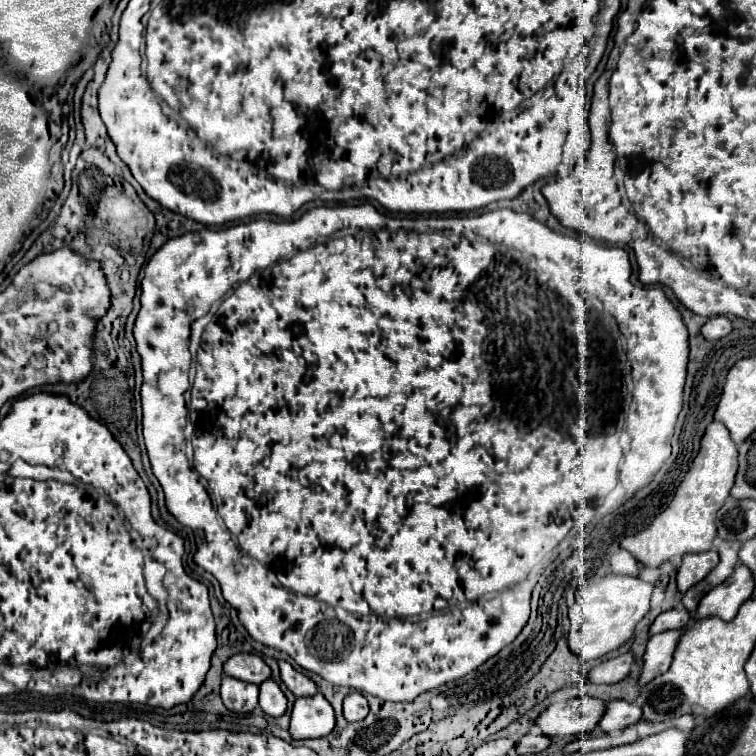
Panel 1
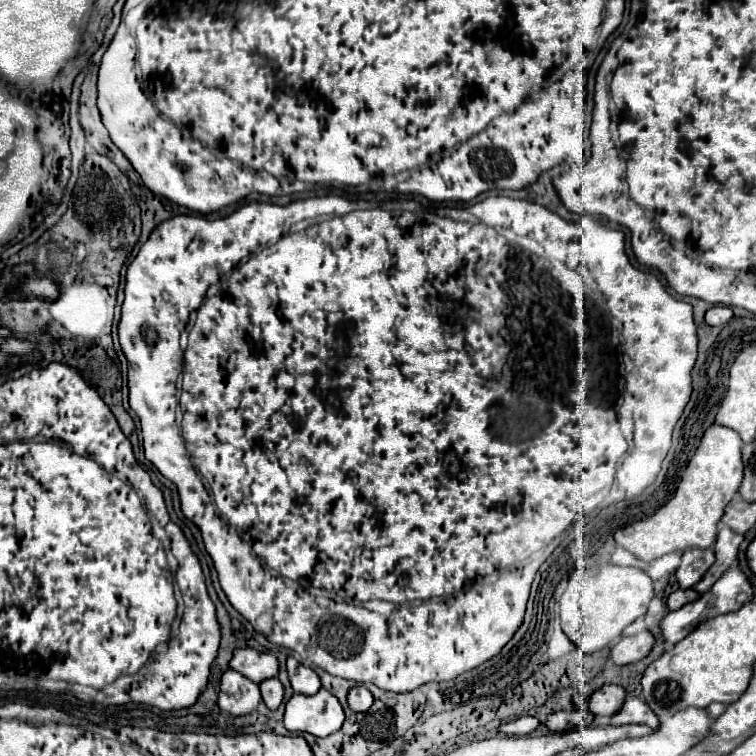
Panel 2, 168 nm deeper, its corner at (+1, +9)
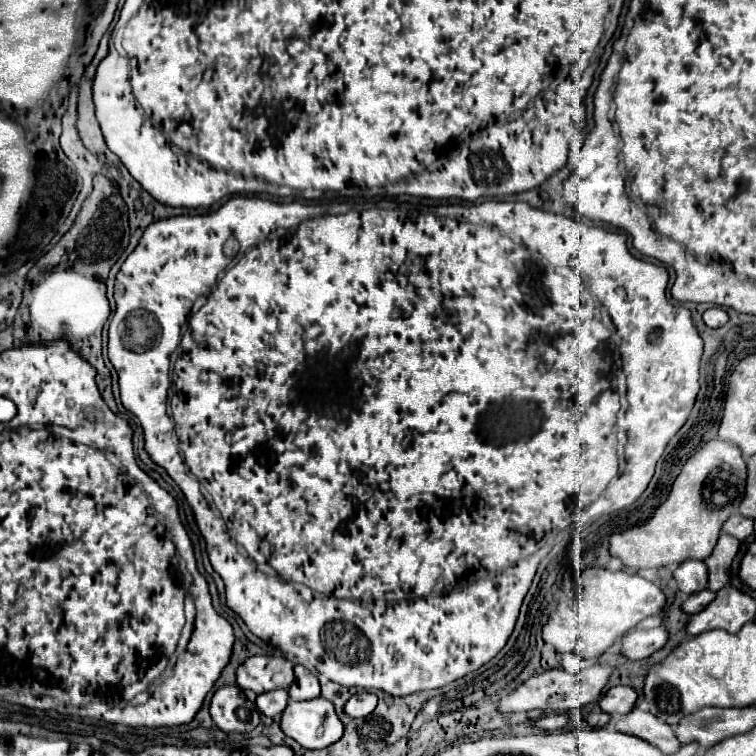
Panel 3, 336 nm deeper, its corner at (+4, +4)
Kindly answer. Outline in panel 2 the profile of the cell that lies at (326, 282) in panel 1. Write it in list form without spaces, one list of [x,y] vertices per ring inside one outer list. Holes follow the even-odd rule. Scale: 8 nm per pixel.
[[[339,195],[292,201],[284,207],[254,201],[222,219],[210,221],[200,215],[178,214],[158,223],[128,265],[118,339],[128,359],[128,403],[142,425],[146,459],[178,487],[182,513],[200,527],[206,551],[214,561],[222,591],[230,605],[246,617],[258,633],[266,635],[270,643],[294,651],[294,657],[302,663],[314,663],[342,679],[374,683],[380,689],[406,693],[430,681],[454,679],[492,659],[522,623],[534,575],[565,536],[577,541],[579,555],[575,557],[574,568],[590,567],[582,539],[586,525],[590,525],[608,504],[632,499],[656,481],[660,463],[670,449],[672,429],[692,395],[692,367],[696,363],[698,337],[692,305],[666,293],[656,275],[636,269],[624,251],[624,233],[606,227],[599,218],[581,215],[578,221],[564,221],[538,203],[510,197],[488,197],[476,205],[448,209],[447,215],[364,209],[362,203],[364,201],[346,201]],[[304,219],[316,223],[292,233],[292,225]],[[234,265],[238,267],[222,281],[220,293],[202,303],[208,287],[220,279],[222,269],[226,271]],[[588,285],[604,295],[610,315],[621,322],[620,329],[596,327],[606,315],[598,311],[600,305],[586,305]],[[196,309],[196,323],[188,335],[182,371],[183,350],[178,339],[190,313]],[[144,329],[154,335],[154,343],[144,341]],[[181,372],[184,439],[178,435],[175,413],[177,378]],[[192,463],[208,481],[216,507],[230,523],[216,511]]]

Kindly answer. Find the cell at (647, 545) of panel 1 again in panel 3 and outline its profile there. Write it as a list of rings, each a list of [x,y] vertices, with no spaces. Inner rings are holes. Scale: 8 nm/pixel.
[[[709,440],[693,458],[687,460],[677,476],[667,502],[641,526],[617,532],[611,536],[611,556],[621,558],[627,568],[663,568],[687,558],[705,560],[721,534],[723,522],[737,512],[745,494],[747,466],[739,446],[725,440]]]

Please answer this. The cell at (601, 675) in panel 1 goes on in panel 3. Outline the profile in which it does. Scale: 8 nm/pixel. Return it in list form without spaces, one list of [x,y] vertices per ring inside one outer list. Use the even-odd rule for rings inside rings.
[[[663,626],[653,630],[631,630],[623,636],[621,654],[627,660],[643,660],[649,658],[653,652],[663,648],[667,642],[667,630]]]

